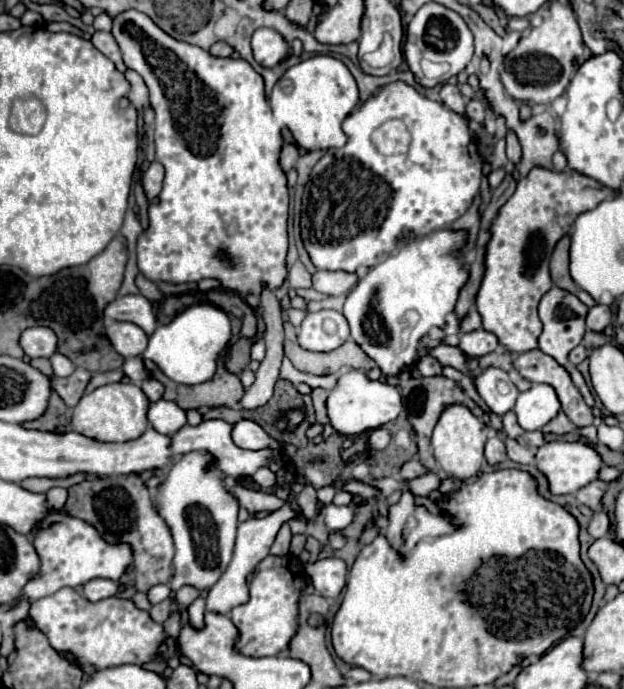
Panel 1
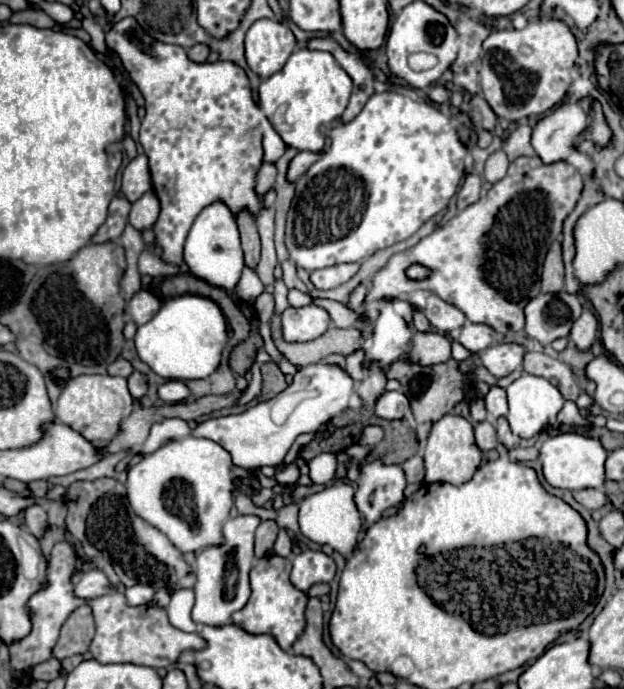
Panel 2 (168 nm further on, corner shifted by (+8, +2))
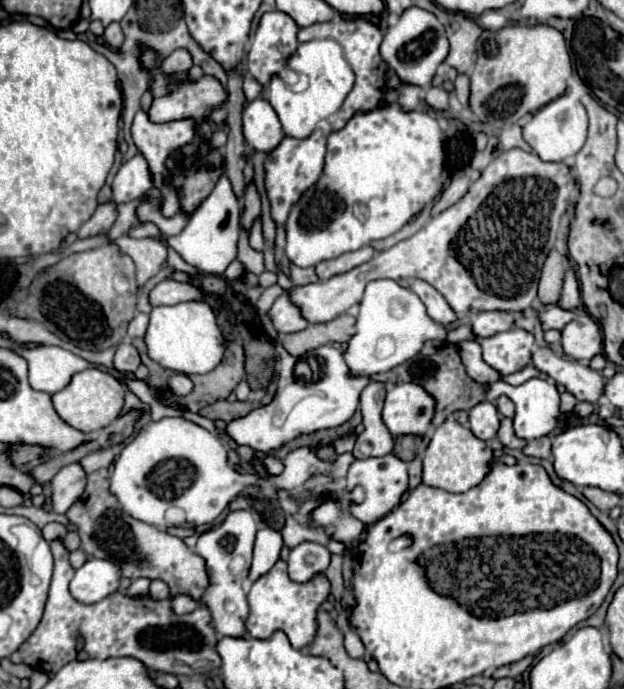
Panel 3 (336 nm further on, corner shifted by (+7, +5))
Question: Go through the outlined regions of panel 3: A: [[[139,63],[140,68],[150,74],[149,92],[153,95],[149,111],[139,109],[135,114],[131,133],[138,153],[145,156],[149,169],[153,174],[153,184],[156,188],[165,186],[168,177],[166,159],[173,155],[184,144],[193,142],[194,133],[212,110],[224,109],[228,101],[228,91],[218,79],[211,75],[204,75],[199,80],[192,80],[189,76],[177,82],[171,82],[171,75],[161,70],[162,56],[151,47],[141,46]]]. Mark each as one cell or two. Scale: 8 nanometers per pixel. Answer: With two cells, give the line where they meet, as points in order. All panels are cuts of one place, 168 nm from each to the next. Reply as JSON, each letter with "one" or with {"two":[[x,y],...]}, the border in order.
{"A":{"two":[[147,111],[147,117],[155,123],[165,123],[174,119],[187,118],[196,128]]}}

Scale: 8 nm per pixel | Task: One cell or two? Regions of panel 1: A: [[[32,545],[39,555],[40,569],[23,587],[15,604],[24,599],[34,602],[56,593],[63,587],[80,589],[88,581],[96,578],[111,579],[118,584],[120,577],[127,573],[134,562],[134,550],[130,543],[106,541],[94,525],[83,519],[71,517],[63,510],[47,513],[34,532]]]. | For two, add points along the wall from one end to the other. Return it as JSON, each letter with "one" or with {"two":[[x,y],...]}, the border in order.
{"A":"one"}

